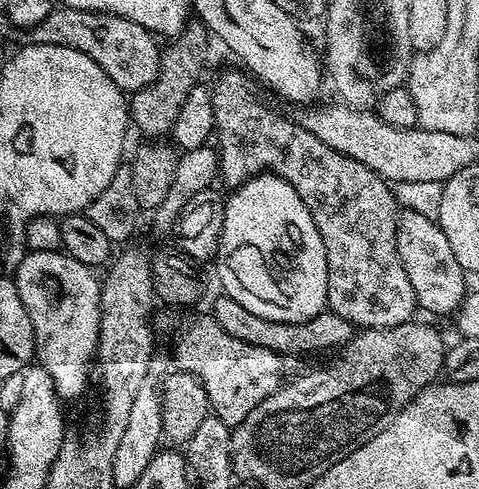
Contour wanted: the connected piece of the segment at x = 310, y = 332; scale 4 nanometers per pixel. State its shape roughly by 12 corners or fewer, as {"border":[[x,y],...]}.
{"border":[[230,296],[211,315],[231,338],[282,358],[352,341],[355,326],[331,311],[271,322]]}

